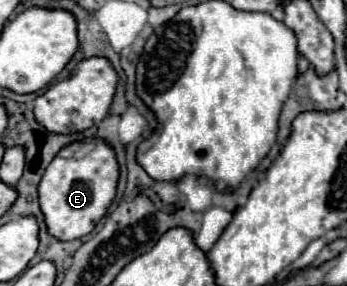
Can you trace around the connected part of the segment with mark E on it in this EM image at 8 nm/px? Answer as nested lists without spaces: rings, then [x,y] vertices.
[[[85,138],[65,146],[47,166],[39,182],[39,202],[47,230],[59,240],[75,240],[89,234],[107,214],[119,180],[117,154],[103,138]]]

